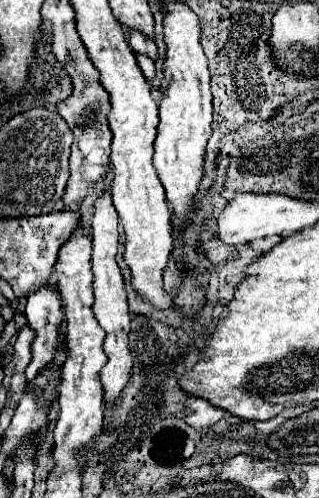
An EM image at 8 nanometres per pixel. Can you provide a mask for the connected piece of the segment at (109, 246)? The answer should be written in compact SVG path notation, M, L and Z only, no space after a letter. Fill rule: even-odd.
M102 193L102 197L94 203L94 221L92 221L92 271L94 271L94 315L100 323L100 327L106 331L104 339L104 353L108 355L108 363L100 369L100 381L104 387L104 405L114 407L122 389L126 387L130 379L132 369L132 355L128 347L128 333L130 333L130 313L126 303L126 291L124 291L124 279L120 273L120 267L116 265L114 257L118 251L118 213L112 205L110 193Z

